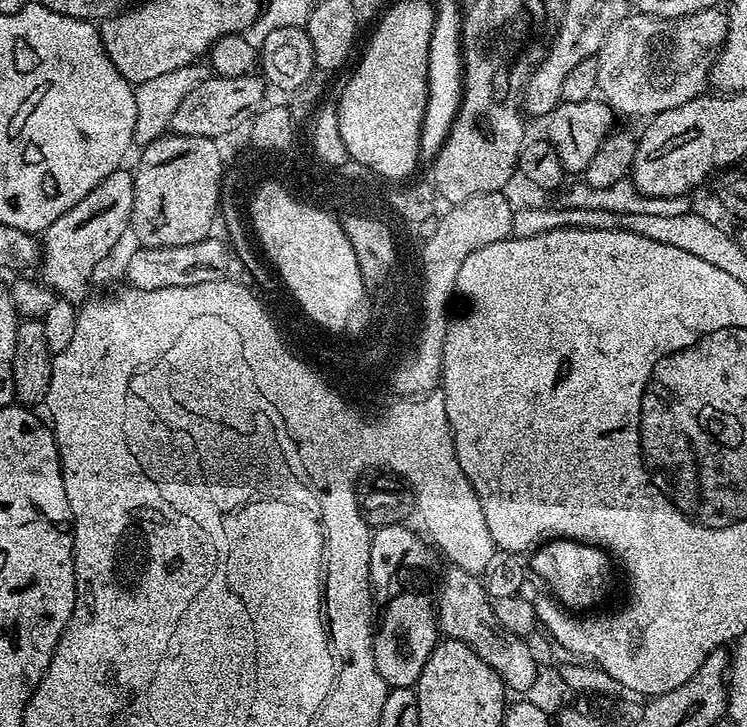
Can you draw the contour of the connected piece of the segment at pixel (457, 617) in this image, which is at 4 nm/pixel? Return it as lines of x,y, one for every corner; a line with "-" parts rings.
447,567
436,597
437,627
451,640
462,640
503,680
509,691
527,694
533,686
539,663
525,637
514,635
497,621
487,587
477,576
461,568

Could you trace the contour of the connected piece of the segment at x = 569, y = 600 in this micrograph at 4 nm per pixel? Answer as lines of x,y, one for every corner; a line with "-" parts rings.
549,540
537,547
530,556
530,572
548,583
547,591
569,610
596,610
612,592
612,568
614,561
603,548
594,544
585,544
583,540

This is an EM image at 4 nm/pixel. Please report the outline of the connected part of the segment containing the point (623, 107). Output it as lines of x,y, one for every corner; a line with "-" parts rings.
719,7
698,10
694,14
678,18
630,14
622,18
618,26
614,26
614,30
610,30
606,42
595,55
598,62
596,91
613,113
620,115
621,112
624,116
651,118
662,110
682,106
682,102
690,102
709,87
712,68
727,37
728,14

